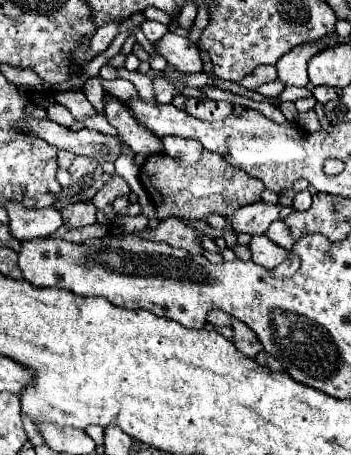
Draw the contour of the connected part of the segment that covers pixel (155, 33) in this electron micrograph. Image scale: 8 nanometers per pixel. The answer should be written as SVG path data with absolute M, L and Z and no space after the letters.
M150 20L141 24L141 30L148 40L159 40L169 31L167 25Z

